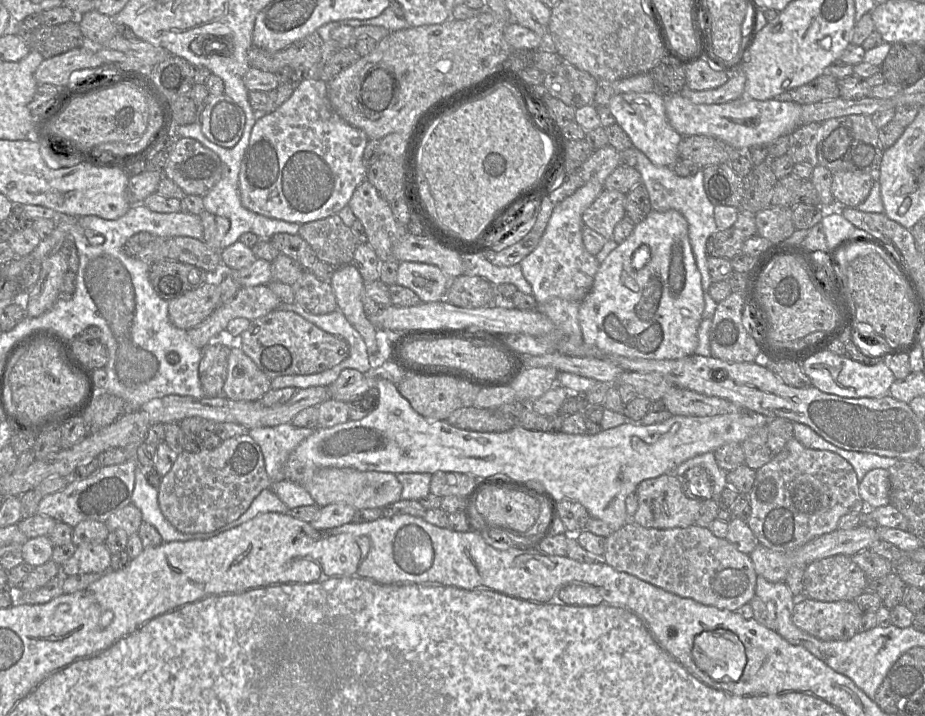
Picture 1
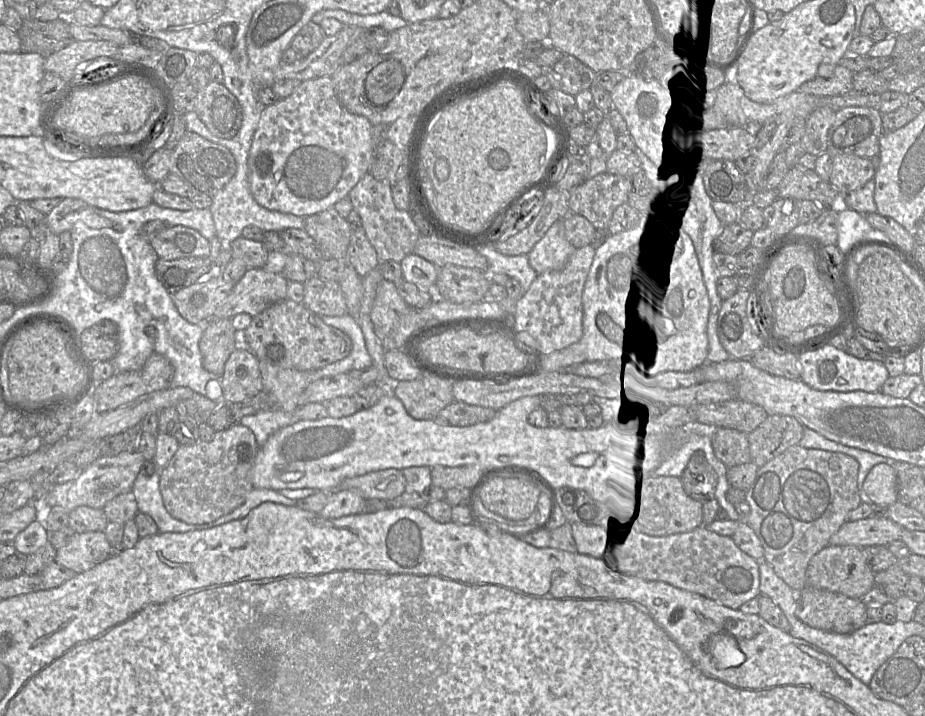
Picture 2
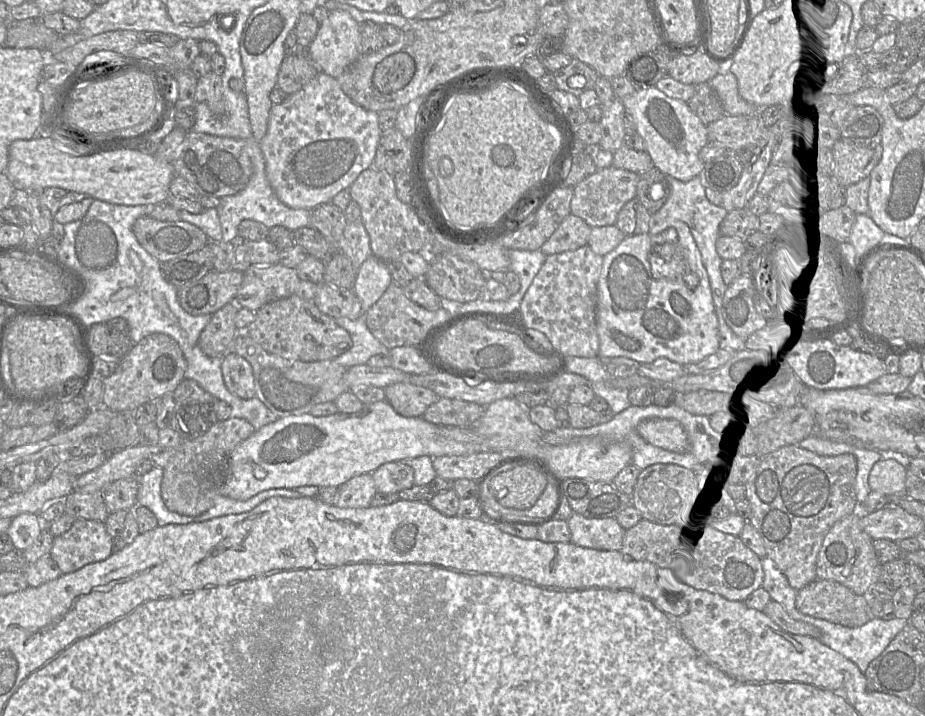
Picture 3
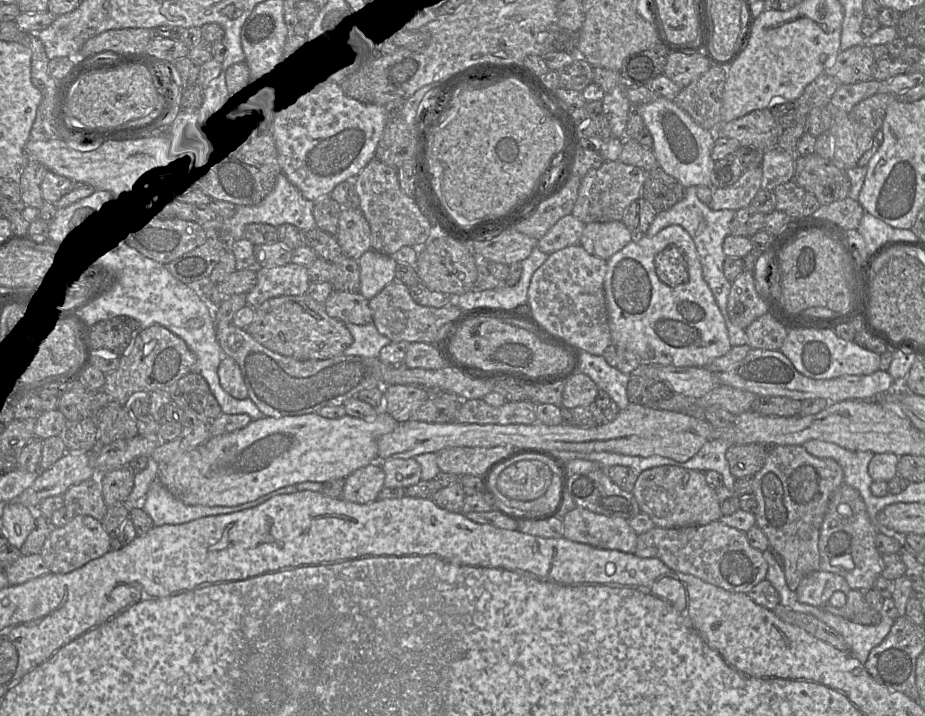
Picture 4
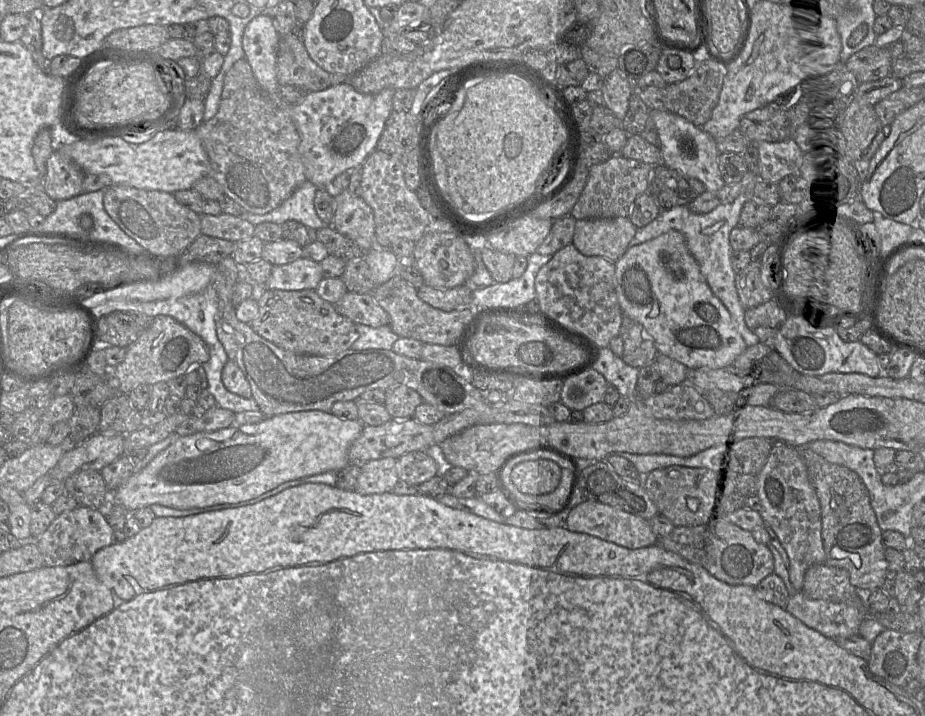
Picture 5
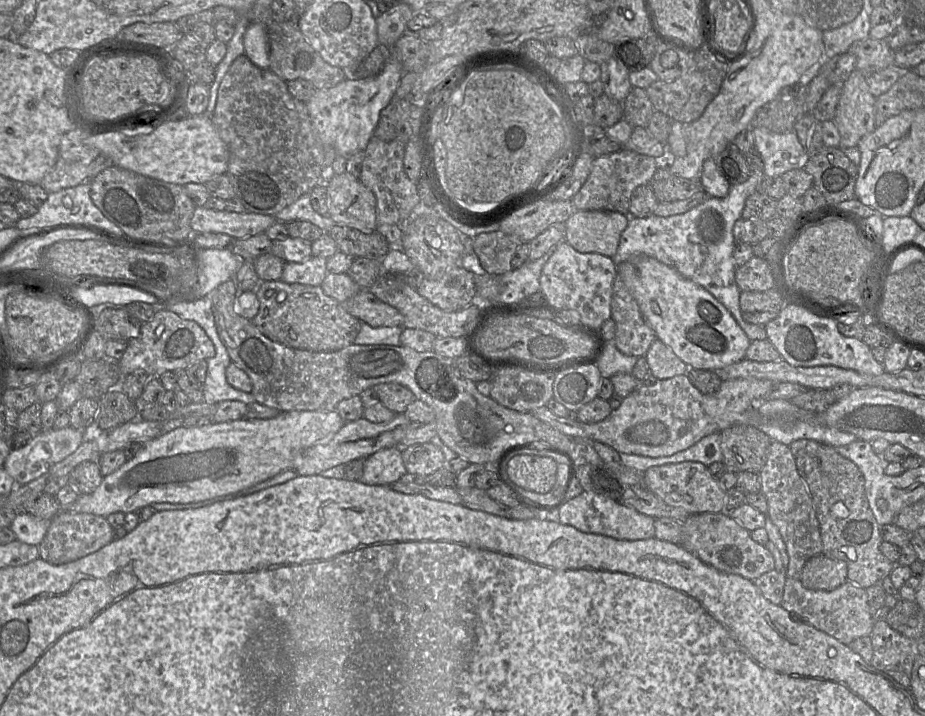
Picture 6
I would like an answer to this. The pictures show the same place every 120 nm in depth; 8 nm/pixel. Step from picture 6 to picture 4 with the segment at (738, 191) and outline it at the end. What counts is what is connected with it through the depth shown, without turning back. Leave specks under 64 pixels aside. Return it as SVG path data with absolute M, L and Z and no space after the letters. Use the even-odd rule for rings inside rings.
M690 186L685 188L683 199L668 210L656 214L645 235L653 236L669 225L680 225L689 233L699 255L703 278L710 287L724 319L730 343L732 346L740 346L747 344L748 337L745 330L733 324L729 318L727 302L732 283L725 277L723 271L723 264L726 259L723 252L723 242L725 237L730 234L730 223L735 212L729 209L712 210L707 204L699 200L696 194L696 186Z

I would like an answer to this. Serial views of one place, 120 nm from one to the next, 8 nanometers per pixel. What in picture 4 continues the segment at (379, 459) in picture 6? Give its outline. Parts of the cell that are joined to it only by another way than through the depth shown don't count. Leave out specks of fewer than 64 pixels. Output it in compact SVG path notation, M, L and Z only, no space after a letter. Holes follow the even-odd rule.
M373 462L345 478L342 498L357 504L373 502L385 487L384 480L385 474L381 462Z

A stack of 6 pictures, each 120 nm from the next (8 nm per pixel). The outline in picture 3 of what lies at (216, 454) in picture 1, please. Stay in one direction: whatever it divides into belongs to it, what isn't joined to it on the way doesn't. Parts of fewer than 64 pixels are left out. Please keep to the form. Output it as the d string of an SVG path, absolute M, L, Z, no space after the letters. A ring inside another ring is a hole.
M231 417L211 425L201 436L183 439L176 455L163 469L161 496L165 506L185 516L198 516L207 511L213 505L215 496L221 495L230 455L254 432L254 427L247 420Z

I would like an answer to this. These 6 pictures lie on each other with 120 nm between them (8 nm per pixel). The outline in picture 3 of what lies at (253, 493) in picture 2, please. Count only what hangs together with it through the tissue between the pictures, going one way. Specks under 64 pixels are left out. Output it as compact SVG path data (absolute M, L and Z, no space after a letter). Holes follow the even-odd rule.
M270 489L244 501L217 495L214 498L213 505L202 513L202 522L222 516L248 512L273 497L299 498L303 496L300 496L298 491L292 489Z

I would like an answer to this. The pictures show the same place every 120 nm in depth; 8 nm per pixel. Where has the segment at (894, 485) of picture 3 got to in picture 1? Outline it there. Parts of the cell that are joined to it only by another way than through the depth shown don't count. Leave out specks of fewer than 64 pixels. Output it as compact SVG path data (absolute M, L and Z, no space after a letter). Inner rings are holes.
M887 469L868 471L859 484L859 493L865 505L871 509L890 504L890 479Z

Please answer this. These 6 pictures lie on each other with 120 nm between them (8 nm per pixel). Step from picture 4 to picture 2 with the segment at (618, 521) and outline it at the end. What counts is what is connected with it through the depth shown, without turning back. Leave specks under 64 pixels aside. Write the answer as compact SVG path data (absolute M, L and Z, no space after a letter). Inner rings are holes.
M569 524L577 553L595 559L607 559L612 538L601 526Z

